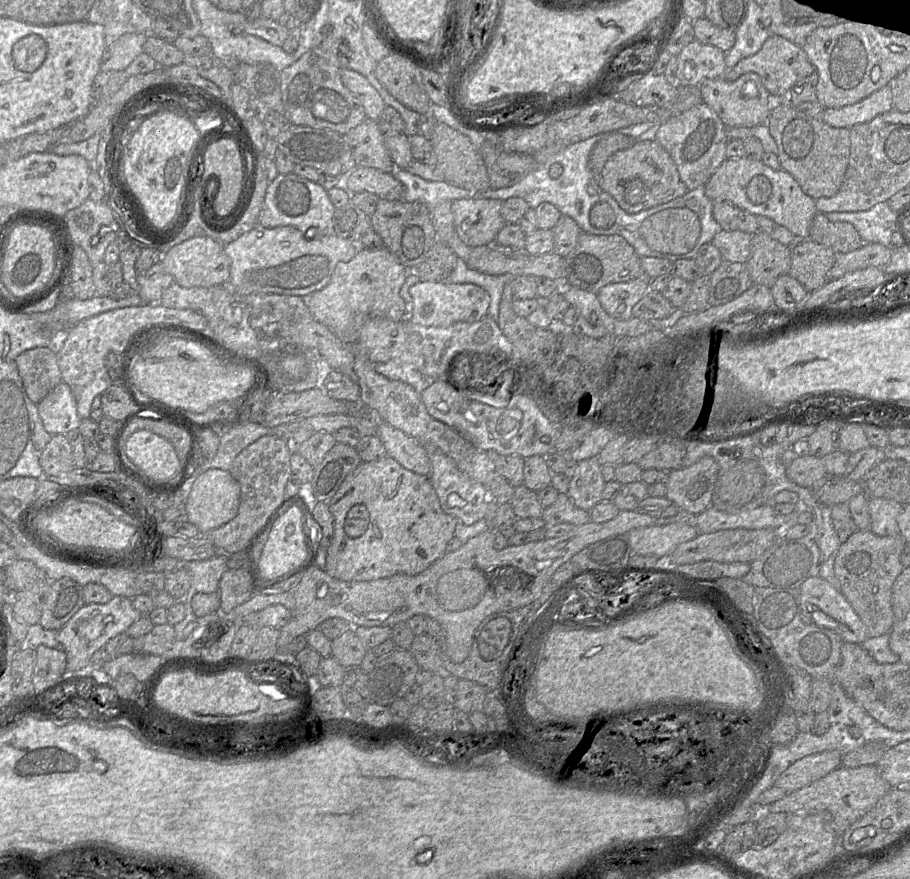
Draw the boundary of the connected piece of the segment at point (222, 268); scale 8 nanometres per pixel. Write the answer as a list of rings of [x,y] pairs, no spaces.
[[[207,236],[193,237],[173,246],[163,254],[161,262],[174,282],[185,288],[227,284],[230,277],[230,259],[224,246]]]

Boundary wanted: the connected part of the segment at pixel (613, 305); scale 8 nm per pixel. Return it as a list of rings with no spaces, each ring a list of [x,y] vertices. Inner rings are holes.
[[[645,277],[625,283],[609,284],[598,291],[600,302],[614,319],[630,320],[632,308],[649,292],[649,280]]]

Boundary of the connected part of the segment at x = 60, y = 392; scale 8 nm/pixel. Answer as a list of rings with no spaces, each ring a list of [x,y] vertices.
[[[63,381],[37,407],[44,428],[51,435],[66,435],[80,426],[77,402],[70,387]]]

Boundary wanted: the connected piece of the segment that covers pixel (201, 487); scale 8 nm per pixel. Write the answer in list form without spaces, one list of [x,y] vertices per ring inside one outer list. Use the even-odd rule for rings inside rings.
[[[209,469],[197,478],[189,478],[182,490],[184,490],[184,504],[188,522],[194,524],[202,534],[208,534],[228,523],[238,513],[240,486],[229,471]]]

